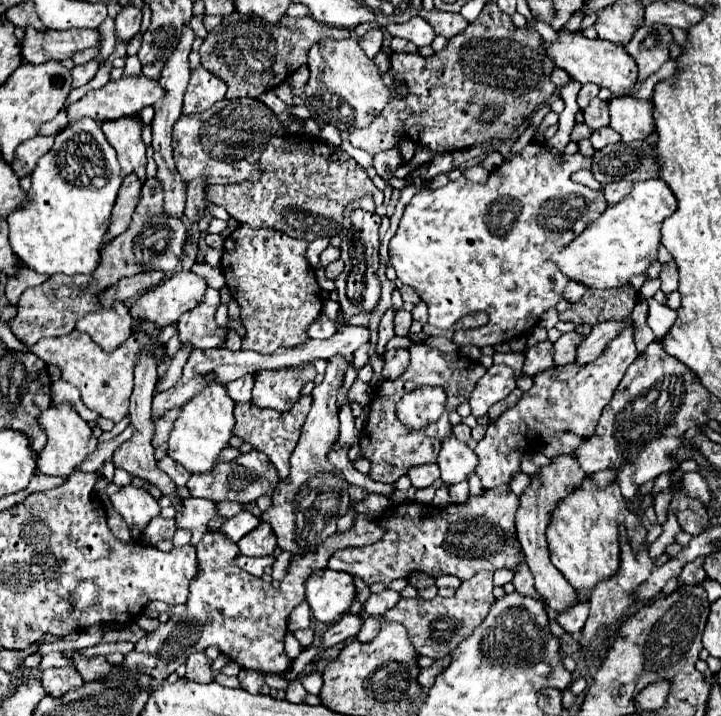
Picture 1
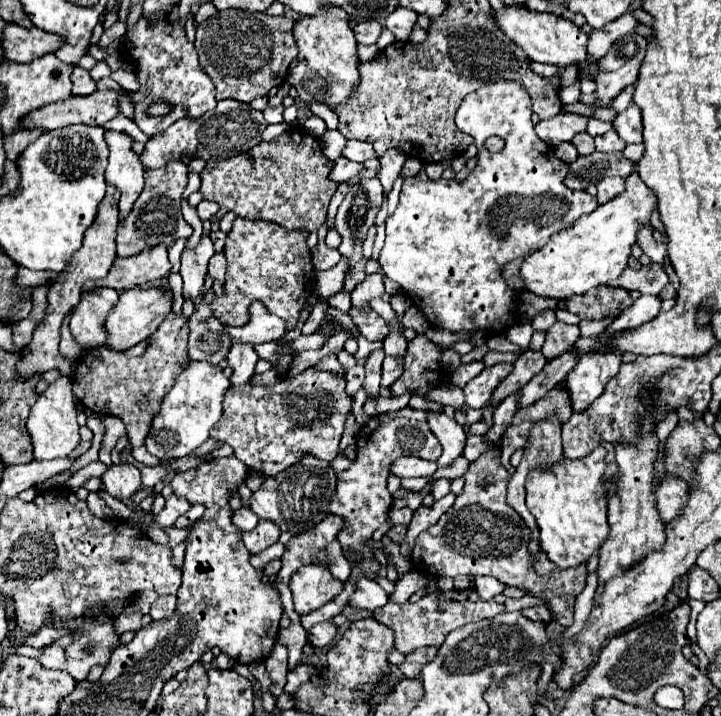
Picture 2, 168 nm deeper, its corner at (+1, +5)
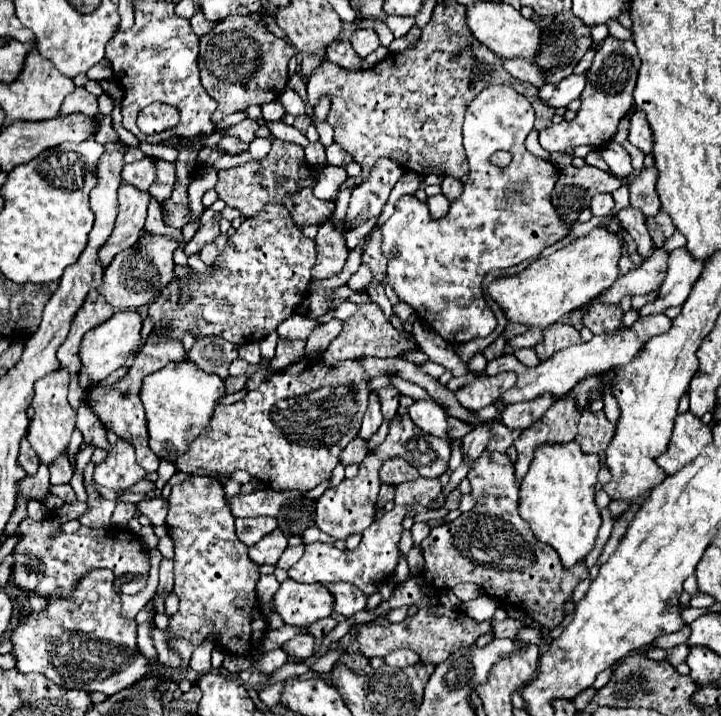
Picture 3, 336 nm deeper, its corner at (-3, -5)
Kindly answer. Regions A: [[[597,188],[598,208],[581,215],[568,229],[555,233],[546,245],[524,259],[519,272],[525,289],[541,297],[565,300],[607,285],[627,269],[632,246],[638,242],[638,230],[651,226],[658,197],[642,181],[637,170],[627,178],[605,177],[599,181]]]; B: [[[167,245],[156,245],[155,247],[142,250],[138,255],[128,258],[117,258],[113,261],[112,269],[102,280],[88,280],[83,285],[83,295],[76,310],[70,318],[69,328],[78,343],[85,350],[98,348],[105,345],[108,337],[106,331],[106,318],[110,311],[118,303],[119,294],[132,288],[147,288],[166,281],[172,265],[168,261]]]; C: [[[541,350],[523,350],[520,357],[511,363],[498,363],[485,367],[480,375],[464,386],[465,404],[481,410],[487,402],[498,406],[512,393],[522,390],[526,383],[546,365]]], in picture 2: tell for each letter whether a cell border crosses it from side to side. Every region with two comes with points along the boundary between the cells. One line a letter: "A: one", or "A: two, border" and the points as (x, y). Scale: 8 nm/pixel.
A: two, border (625, 178), (623, 189), (612, 198), (599, 204)
B: two, border (120, 292), (110, 287), (96, 287), (83, 293)
C: two, border (513, 364), (511, 371), (494, 389), (489, 401)

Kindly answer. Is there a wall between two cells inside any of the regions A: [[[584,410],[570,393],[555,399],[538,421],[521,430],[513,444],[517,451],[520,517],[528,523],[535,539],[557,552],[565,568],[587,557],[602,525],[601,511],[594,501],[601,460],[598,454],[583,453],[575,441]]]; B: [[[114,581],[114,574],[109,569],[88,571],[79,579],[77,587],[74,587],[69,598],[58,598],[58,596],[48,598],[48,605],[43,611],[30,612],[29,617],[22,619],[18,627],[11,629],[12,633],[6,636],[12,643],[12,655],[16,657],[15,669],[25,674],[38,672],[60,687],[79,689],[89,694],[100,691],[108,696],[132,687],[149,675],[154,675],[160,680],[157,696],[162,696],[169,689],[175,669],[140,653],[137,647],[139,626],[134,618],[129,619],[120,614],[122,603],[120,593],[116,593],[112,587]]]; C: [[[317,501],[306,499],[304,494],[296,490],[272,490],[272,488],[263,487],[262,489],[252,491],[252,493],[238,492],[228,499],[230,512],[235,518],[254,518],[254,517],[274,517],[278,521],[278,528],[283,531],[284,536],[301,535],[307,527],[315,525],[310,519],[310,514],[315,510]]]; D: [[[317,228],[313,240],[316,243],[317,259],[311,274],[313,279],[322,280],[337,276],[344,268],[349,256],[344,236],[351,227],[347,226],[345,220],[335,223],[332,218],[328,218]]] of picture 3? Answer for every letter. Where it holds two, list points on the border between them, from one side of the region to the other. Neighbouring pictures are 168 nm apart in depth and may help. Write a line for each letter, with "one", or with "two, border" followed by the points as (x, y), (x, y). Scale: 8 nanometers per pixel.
A: two, border (574, 440), (540, 444), (533, 451), (533, 456), (525, 475), (520, 480), (520, 484)
B: one
C: one
D: one

